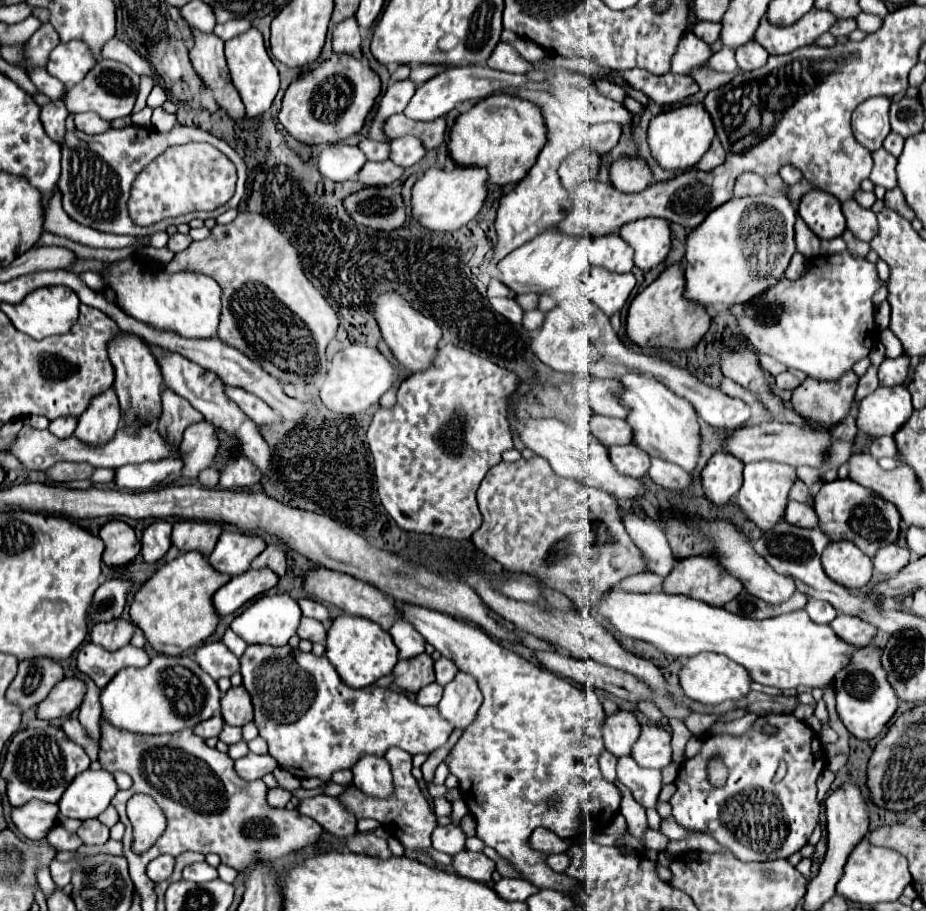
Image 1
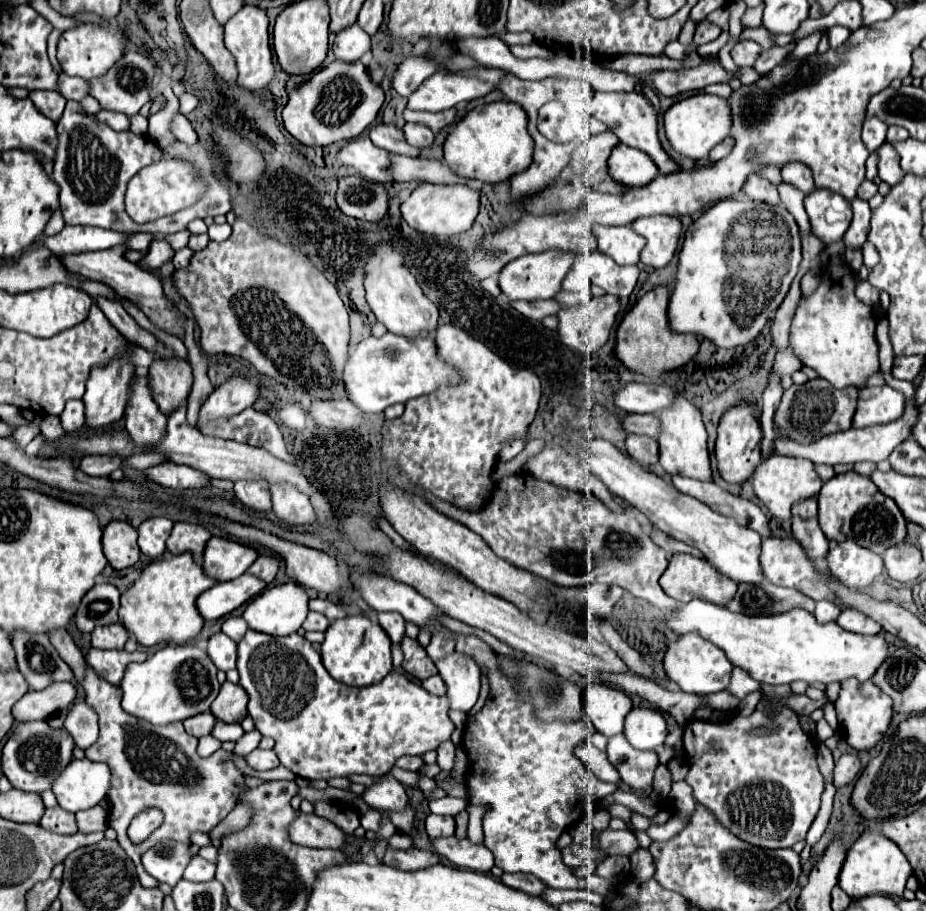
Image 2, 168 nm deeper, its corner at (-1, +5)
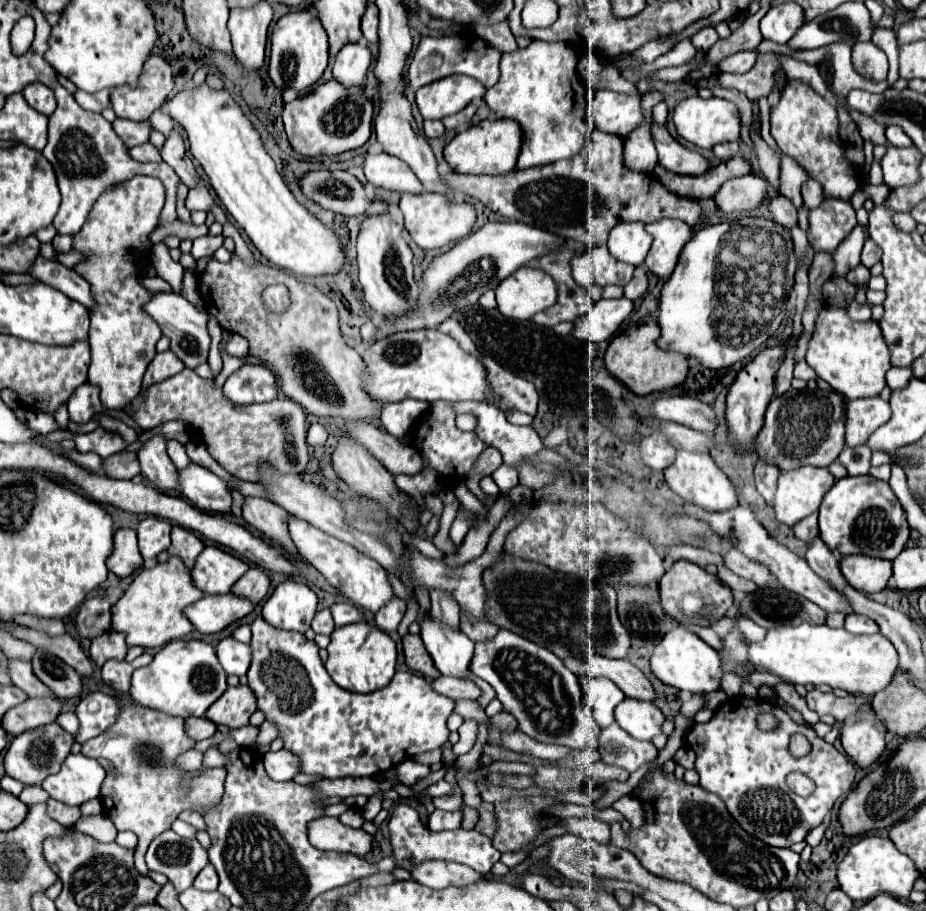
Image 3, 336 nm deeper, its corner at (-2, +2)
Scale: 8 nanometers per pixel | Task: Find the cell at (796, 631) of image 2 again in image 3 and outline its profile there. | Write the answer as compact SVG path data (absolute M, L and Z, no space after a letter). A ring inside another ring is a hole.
M802 622L800 626L782 624L778 628L770 628L762 642L746 642L748 644L748 662L754 664L762 672L770 672L780 676L790 684L828 684L830 688L842 688L850 694L874 696L882 688L888 686L896 668L898 668L898 652L894 644L882 636L856 636L846 632L844 628L830 628L826 624L812 626Z

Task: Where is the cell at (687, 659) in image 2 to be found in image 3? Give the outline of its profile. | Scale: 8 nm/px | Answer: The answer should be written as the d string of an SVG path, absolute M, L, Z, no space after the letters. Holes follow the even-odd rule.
M674 628L664 636L664 640L654 648L650 666L658 680L678 690L688 690L696 694L696 692L714 692L720 688L720 678L722 678L720 654L704 640L700 640L696 634L688 632L686 628Z

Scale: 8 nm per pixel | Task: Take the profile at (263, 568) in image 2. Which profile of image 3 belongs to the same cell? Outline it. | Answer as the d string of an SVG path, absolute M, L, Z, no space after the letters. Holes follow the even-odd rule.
M258 566L250 568L238 582L236 588L232 588L232 592L236 592L238 596L246 596L250 598L254 604L258 604L270 590L270 578L266 576L266 572Z

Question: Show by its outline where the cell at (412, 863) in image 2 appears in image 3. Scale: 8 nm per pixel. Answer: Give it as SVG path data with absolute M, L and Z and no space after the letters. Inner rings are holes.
M426 860L422 864L416 864L410 870L410 876L412 880L434 890L446 888L448 884L470 884L482 878L482 874L474 872L468 866L456 862L444 862L444 860Z

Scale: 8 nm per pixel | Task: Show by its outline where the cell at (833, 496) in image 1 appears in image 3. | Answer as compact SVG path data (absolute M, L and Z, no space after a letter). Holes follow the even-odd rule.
M846 476L836 480L820 504L820 538L828 548L844 554L866 554L884 560L894 560L904 550L910 526L906 512L888 482L874 476Z

